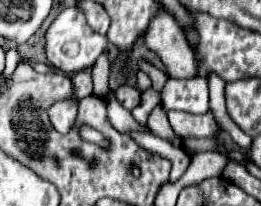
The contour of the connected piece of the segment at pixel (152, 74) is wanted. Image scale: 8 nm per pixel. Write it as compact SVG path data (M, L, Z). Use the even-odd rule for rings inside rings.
M143 60L143 62L141 62L141 70L151 78L151 82L153 82L153 90L161 92L161 90L163 90L163 86L165 86L165 82L167 82L167 76L165 76L159 68L155 68L153 64L149 64L147 60Z

